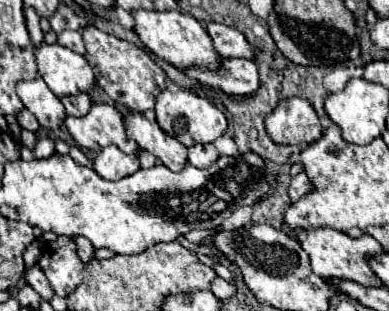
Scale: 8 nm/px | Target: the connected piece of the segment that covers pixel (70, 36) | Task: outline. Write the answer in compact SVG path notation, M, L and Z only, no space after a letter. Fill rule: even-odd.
M66 29L64 33L58 35L58 43L64 45L64 47L68 47L68 49L72 49L72 51L76 51L76 53L80 53L80 55L86 53L86 49L84 49L84 41L82 41L82 33L80 33L80 31Z

